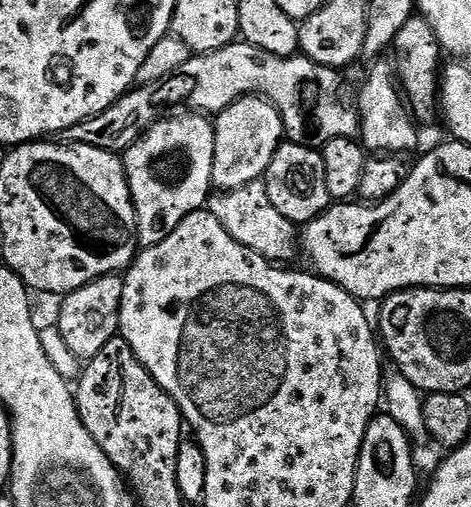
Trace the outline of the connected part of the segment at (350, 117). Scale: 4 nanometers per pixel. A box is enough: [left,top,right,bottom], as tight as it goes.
[158,42,360,144]

